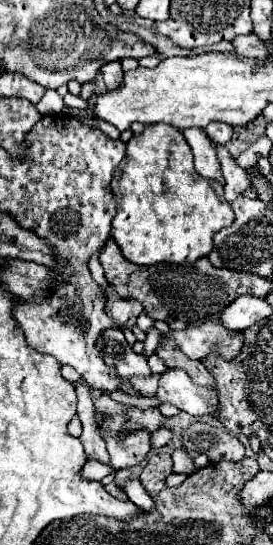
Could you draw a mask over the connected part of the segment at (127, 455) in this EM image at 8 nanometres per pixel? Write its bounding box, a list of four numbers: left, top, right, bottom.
[102,415,152,469]

